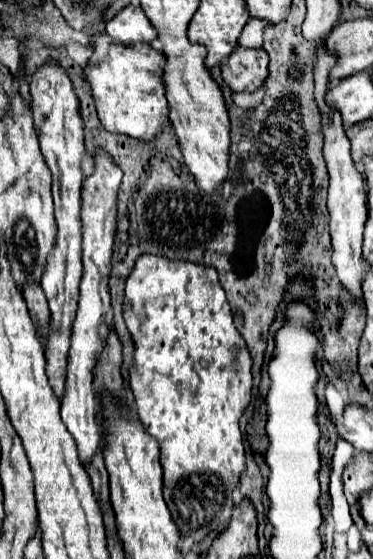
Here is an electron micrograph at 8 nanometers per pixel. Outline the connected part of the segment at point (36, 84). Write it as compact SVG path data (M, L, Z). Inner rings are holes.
M50 61L40 67L30 77L30 93L32 93L32 113L34 125L40 137L42 155L52 171L52 197L54 197L54 217L56 217L56 243L48 255L46 271L40 279L40 285L46 293L48 307L50 307L50 335L46 345L46 375L50 387L58 401L64 397L64 383L66 383L66 365L68 365L68 351L70 351L70 329L74 323L74 313L78 309L78 287L82 277L82 223L80 223L80 183L82 171L80 161L86 153L84 149L84 131L82 119L78 109L78 99L72 89L72 83L64 69Z

